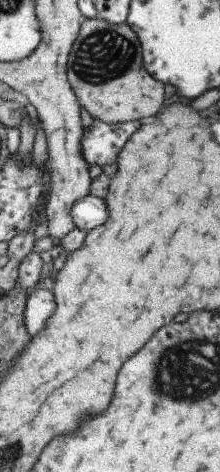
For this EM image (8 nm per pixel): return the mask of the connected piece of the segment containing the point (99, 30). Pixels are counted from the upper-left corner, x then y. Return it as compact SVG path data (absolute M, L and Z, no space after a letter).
M98 16L85 18L70 48L67 76L80 106L86 108L93 118L108 123L143 120L155 116L165 104L165 86L159 80L151 80L149 72L145 70L141 43L129 23L111 23Z

